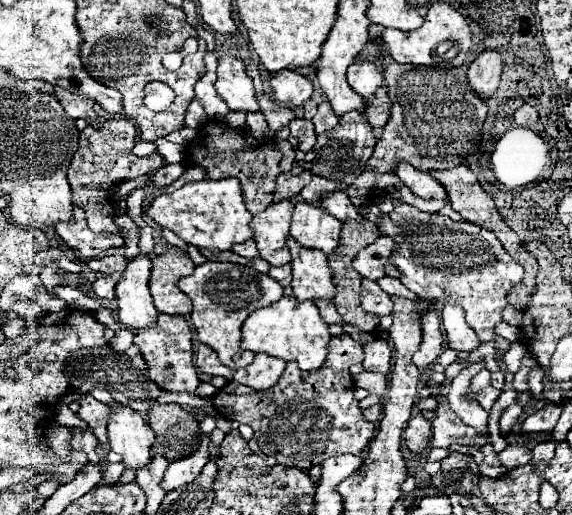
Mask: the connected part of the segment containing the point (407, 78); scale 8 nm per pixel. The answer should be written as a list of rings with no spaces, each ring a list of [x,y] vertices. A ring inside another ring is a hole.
[[[370,23],[368,35],[370,35],[370,43],[376,41],[376,45],[380,45],[380,59],[382,59],[380,67],[382,67],[384,83],[388,87],[388,97],[394,103],[390,109],[390,119],[382,127],[374,153],[366,169],[356,177],[356,183],[336,185],[336,181],[328,181],[324,177],[314,175],[312,181],[300,191],[302,199],[316,207],[322,207],[324,195],[334,191],[348,193],[352,205],[356,207],[370,205],[380,193],[376,187],[376,179],[384,173],[394,173],[394,167],[400,165],[400,161],[408,161],[412,167],[420,169],[422,173],[454,169],[454,165],[466,163],[466,159],[478,151],[478,145],[482,139],[486,103],[468,89],[466,81],[460,81],[454,73],[440,67],[398,65],[390,57],[388,45],[384,45],[382,41],[382,27],[376,23]]]

